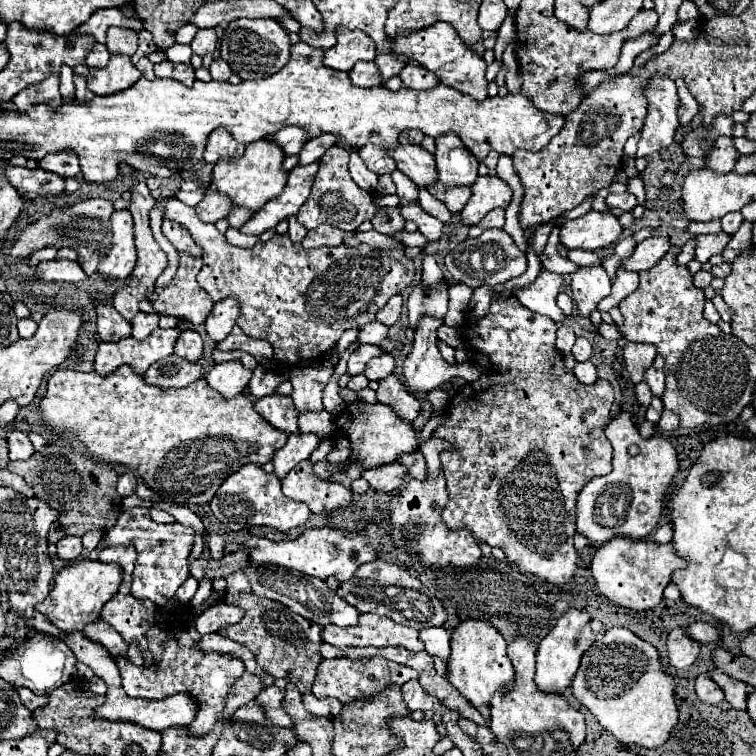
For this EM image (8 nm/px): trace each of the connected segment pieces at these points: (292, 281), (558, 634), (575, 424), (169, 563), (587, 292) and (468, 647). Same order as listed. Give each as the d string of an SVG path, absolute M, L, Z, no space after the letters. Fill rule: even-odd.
M175 197L157 199L165 219L175 219L189 229L191 237L205 251L203 267L197 275L201 287L217 301L225 297L237 297L241 301L241 315L237 325L247 335L257 335L257 339L267 339L273 347L273 359L283 365L297 365L301 359L309 361L324 358L339 341L345 329L361 329L375 321L379 307L383 307L393 295L401 293L415 275L413 261L405 257L403 249L373 249L369 245L349 247L341 243L339 247L303 249L293 243L289 235L277 235L269 241L259 241L253 249L241 249L227 243L227 239L215 229L215 225L203 223L195 209L181 203Z
M569 609L557 625L539 641L537 647L537 673L535 673L535 685L543 693L559 693L563 695L565 689L571 685L579 661L587 647L595 641L595 633L589 627L589 615L579 609Z
M505 297L505 299L495 299L481 319L465 319L463 325L457 329L461 343L471 347L469 363L473 367L479 367L479 379L473 383L465 383L447 403L445 407L445 419L443 423L431 433L433 439L445 439L451 445L451 451L443 451L441 465L443 473L447 479L447 491L449 491L449 501L447 507L443 509L443 521L449 529L463 529L467 527L477 543L487 543L491 547L503 549L507 559L515 563L519 569L533 573L541 577L543 581L549 581L551 585L565 585L575 577L577 571L577 549L573 545L573 535L575 535L575 497L583 489L583 485L593 479L595 475L607 475L611 471L611 443L603 435L603 427L609 423L611 415L611 405L613 405L613 387L605 379L597 379L593 385L583 385L577 381L577 377L571 371L565 371L565 361L561 357L561 351L555 347L555 331L557 323L545 315L537 315L529 311L527 307L521 307L517 303L517 297ZM481 357L489 359L489 367L483 367L479 363Z
M137 507L123 511L115 527L103 533L101 543L105 543L105 547L133 543L137 549L137 563L133 571L131 595L137 599L151 599L155 605L163 607L189 577L187 557L195 543L195 531L193 527L185 527L181 523L155 523L149 519L145 507Z
M581 267L575 271L571 281L573 299L583 317L589 317L597 303L611 293L611 279L603 267Z
M463 621L451 635L451 657L447 663L447 679L449 683L473 705L483 707L489 705L489 699L497 691L507 691L513 687L515 671L507 657L507 643L497 633L495 627L483 621Z

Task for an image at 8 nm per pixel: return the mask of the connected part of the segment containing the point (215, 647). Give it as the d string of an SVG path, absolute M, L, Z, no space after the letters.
M213 633L213 635L201 635L199 641L195 643L195 647L197 647L199 651L205 651L205 653L213 651L213 653L233 655L233 657L241 659L241 661L245 663L245 669L247 669L249 673L257 675L263 685L273 685L273 681L275 681L271 675L267 675L265 671L261 671L261 667L259 667L257 661L253 659L253 653L251 653L249 649L241 647L239 643L235 643L235 641L227 639L227 637L221 637L221 635L217 635L217 633Z

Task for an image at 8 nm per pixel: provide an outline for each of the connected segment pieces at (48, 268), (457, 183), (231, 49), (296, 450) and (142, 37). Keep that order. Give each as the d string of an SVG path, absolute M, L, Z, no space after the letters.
M47 261L47 263L39 263L35 267L35 273L41 281L67 281L67 283L81 283L85 279L89 279L79 261Z
M453 133L437 137L435 145L439 181L445 187L471 187L477 181L477 157L469 155L469 151L465 151L465 145Z
M235 19L221 37L221 57L241 79L263 79L285 67L289 61L289 31L277 19Z
M301 433L301 435L289 435L287 445L281 447L273 455L273 459L271 459L273 473L279 479L283 479L293 467L297 467L301 461L309 459L309 455L319 445L319 441L321 439L317 435L313 435L313 433L309 433L309 435L305 435L305 433Z
M141 29L141 31L139 31L139 49L137 49L135 55L131 57L131 61L137 63L141 57L145 57L145 55L149 55L149 53L153 53L153 51L157 51L157 45L153 43L153 37L149 35L147 29Z

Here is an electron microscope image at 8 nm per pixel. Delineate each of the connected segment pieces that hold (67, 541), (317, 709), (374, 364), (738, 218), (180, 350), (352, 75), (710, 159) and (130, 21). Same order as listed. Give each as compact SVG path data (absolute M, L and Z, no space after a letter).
M67 535L63 537L61 541L57 541L57 555L59 559L63 561L71 561L71 559L77 559L81 555L81 537L75 537L75 535Z
M307 693L303 697L303 705L305 705L305 709L311 711L311 715L327 717L327 719L335 719L341 713L341 709L343 709L341 701L337 701L337 699L321 699L319 701L311 693Z
M383 353L381 357L371 359L363 373L367 375L367 379L385 379L393 373L393 365L395 365L393 357L389 353Z
M729 213L729 215L725 215L725 217L721 219L723 231L729 233L729 235L733 235L733 233L741 227L741 223L743 223L743 215L741 215L741 213Z
M185 329L177 343L175 343L175 353L181 357L181 359L189 359L191 363L197 363L203 355L203 339L197 331L193 329Z
M357 61L349 71L349 79L353 85L359 85L359 87L381 85L381 75L373 61Z
M717 137L711 153L705 157L705 167L713 173L729 173L739 157L739 151L733 147L731 137Z
M97 9L87 23L83 23L81 27L77 27L75 31L79 33L89 33L93 35L99 43L105 43L105 33L111 25L117 27L127 27L133 31L141 29L141 21L137 17L127 17L125 13L121 13L119 9Z

